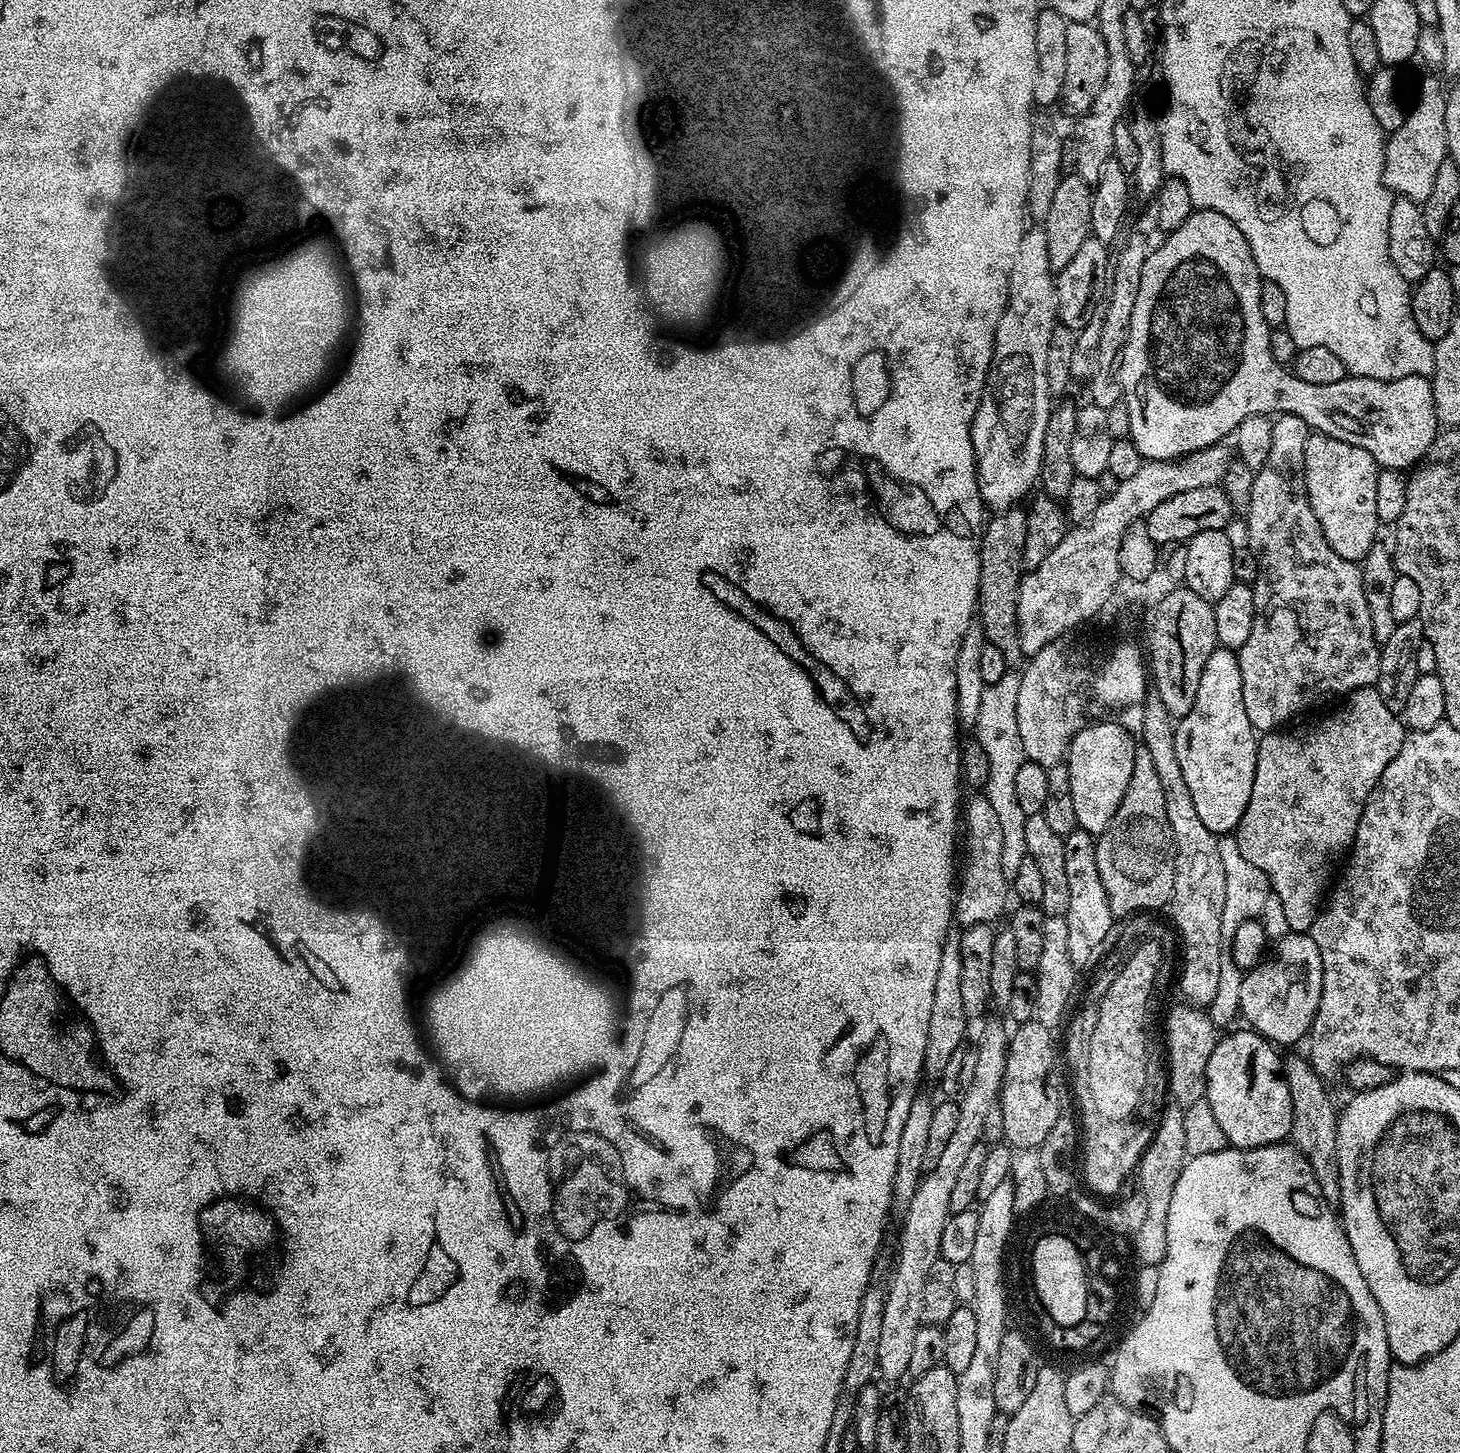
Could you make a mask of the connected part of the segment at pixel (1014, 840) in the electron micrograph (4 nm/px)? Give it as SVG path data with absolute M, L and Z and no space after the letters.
M1009 670L1001 681L987 685L980 694L981 705L978 706L978 718L974 729L981 750L988 755L988 777L984 780L982 795L990 802L990 807L995 811L998 823L1002 826L1002 870L1010 878L1018 870L1022 858L1028 854L1025 814L1018 797L1014 794L1018 766L1022 766L1026 759L1022 750L1022 738L1018 734L1019 685L1020 672L1016 670Z

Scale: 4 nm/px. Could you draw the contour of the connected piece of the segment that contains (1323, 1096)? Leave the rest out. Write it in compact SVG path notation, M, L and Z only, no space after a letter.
M1303 1055L1287 1056L1282 1060L1284 1081L1290 1090L1290 1106L1292 1107L1292 1134L1291 1143L1304 1155L1306 1162L1314 1170L1314 1178L1318 1178L1318 1190L1329 1202L1339 1201L1340 1175L1336 1165L1338 1154L1338 1132L1336 1117L1338 1104L1332 1101L1328 1093L1325 1079L1312 1069L1312 1064Z

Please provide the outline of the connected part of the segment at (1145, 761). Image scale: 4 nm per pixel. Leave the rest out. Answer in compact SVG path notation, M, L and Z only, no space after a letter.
M1142 746L1137 747L1134 772L1130 784L1110 826L1096 837L1098 878L1102 878L1102 890L1110 902L1113 917L1128 916L1131 912L1148 912L1169 903L1174 890L1174 858L1172 831L1166 818L1166 798L1162 794L1162 782L1154 770L1154 761Z

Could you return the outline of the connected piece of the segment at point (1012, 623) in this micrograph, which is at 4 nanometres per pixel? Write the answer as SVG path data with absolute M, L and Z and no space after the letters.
M1020 506L997 512L985 523L980 537L978 620L984 638L1003 650L1003 657L1010 668L1019 667L1024 658L1019 640L1017 602L1024 577L1022 550L1026 546L1027 517L1027 511Z

